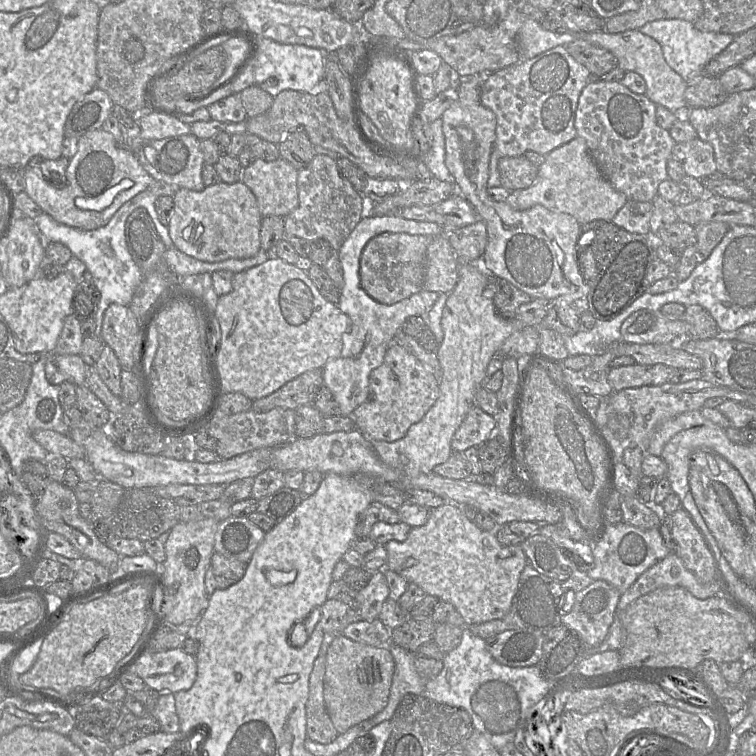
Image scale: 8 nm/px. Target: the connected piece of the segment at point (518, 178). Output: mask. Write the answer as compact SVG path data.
M524 155L502 157L498 162L501 186L510 192L526 189L534 184L539 167L531 163Z

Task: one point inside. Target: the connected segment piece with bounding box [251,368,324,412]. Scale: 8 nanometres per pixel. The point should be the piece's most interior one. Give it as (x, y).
(302, 390)

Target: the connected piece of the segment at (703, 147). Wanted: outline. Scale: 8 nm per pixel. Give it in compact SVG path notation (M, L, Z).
M699 137L676 143L671 157L681 163L685 175L699 180L712 176L717 171L713 147Z

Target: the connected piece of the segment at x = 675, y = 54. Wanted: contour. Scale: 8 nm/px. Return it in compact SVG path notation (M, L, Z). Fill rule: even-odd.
M682 19L655 20L646 23L638 30L660 44L667 64L687 83L704 76L703 68L705 65L721 53L735 37L727 33L699 31L693 23Z

